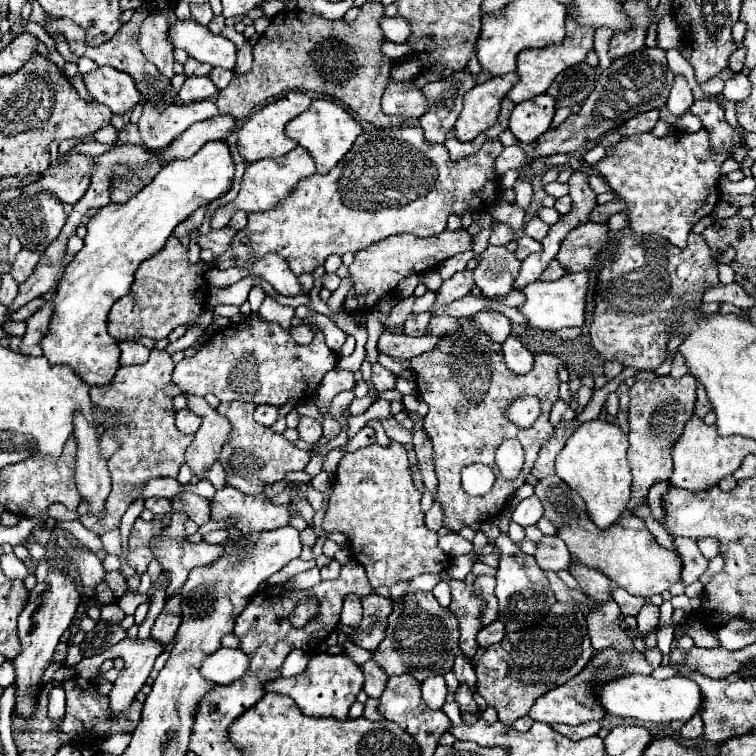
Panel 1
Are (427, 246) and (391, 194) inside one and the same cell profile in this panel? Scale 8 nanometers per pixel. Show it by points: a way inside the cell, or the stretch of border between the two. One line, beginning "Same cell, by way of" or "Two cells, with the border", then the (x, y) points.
Two cells, with the border (364, 250), (370, 248), (370, 245), (379, 243), (394, 235), (407, 233), (418, 237), (431, 237), (442, 233), (447, 228)

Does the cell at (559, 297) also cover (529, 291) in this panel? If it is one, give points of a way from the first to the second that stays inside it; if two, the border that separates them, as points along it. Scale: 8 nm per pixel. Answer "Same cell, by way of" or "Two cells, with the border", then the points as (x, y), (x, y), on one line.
Same cell, by way of (545, 300)

